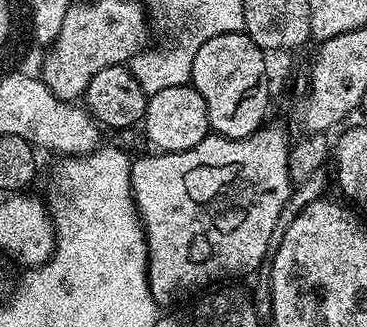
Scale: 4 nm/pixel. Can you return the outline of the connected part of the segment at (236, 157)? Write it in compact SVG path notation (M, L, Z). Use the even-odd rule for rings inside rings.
M261 126L254 135L241 140L216 142L220 144L212 144L213 142L203 140L198 142L198 146L194 146L185 152L160 152L159 154L152 154L156 156L144 156L141 160L133 159L131 161L132 195L136 198L136 211L140 213L140 222L144 226L144 241L148 247L148 285L152 291L152 297L158 302L164 302L171 296L178 295L179 292L188 292L191 288L198 287L200 280L204 284L212 284L208 286L216 286L221 282L231 281L228 279L232 275L244 276L247 272L254 271L263 260L265 263L266 257L273 247L272 235L275 226L274 208L272 212L272 184L280 184L281 197L284 198L291 196L294 187L288 169L290 139L288 140L287 134L282 129L268 127Z

